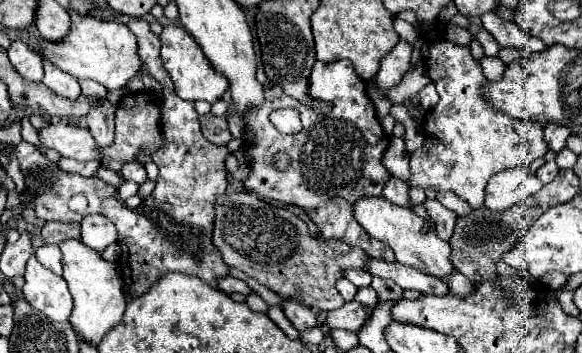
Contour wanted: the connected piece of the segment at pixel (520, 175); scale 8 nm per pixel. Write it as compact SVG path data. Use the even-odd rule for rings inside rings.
M515 167L515 169L495 173L493 179L487 183L485 189L487 195L483 207L499 213L507 211L515 203L537 193L541 187L543 183L539 183L535 175L529 175L525 167Z

